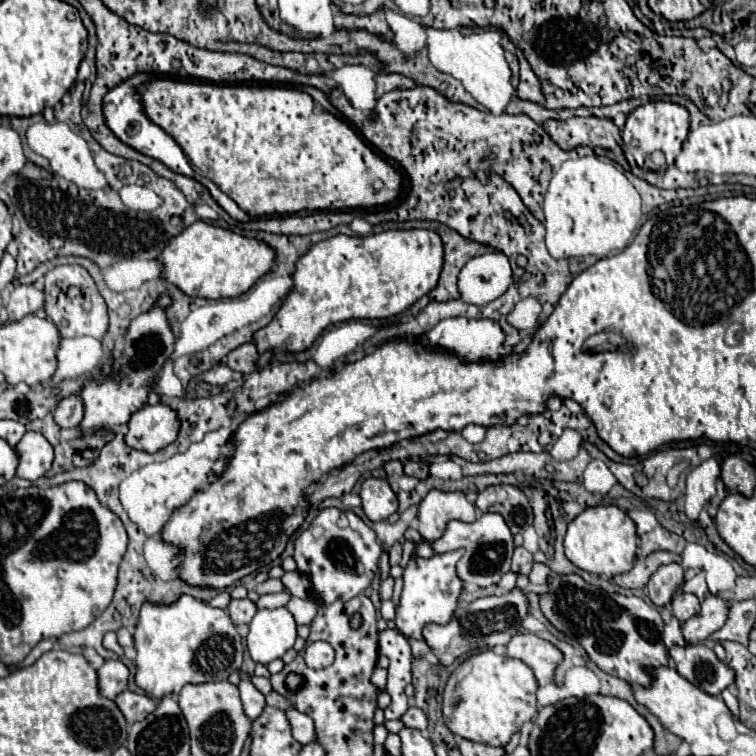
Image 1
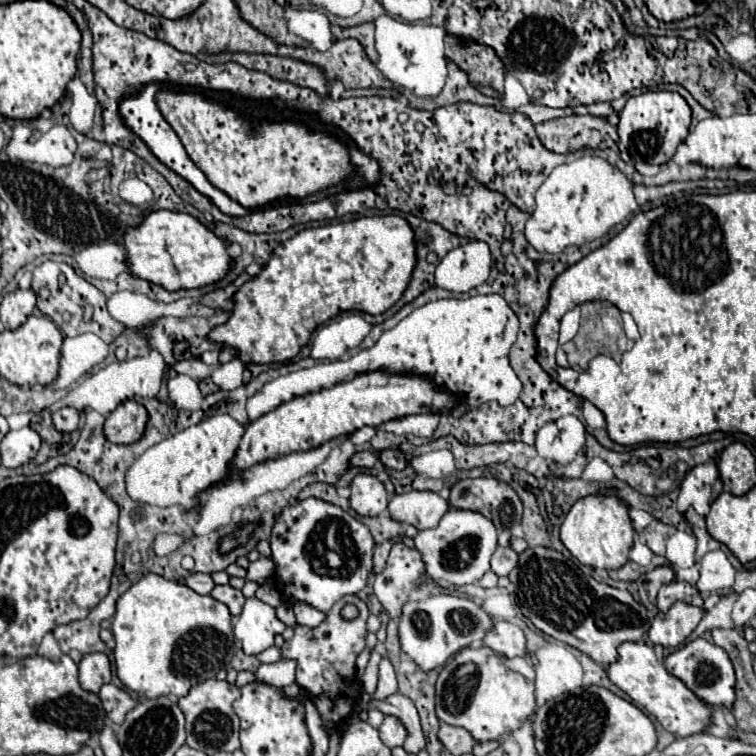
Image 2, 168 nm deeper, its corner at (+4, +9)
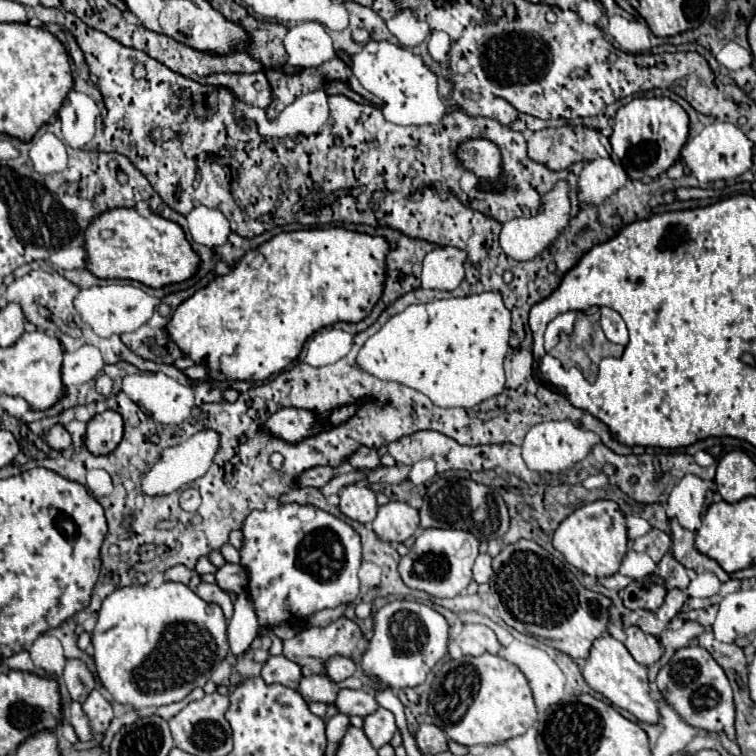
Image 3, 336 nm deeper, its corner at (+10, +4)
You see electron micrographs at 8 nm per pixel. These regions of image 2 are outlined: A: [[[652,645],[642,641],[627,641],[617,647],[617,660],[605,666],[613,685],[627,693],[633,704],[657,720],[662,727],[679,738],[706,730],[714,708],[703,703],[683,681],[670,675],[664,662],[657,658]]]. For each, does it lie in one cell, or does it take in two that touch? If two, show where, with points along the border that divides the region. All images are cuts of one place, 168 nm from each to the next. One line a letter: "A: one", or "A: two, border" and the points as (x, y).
A: one

